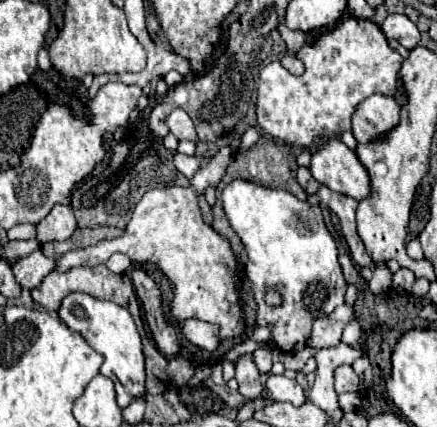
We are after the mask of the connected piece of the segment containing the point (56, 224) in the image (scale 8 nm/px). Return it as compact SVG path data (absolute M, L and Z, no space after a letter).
M54 205L48 217L38 223L38 241L64 241L76 231L76 219L70 205Z

